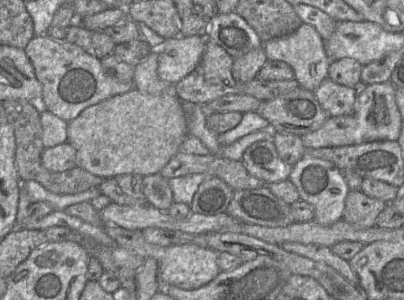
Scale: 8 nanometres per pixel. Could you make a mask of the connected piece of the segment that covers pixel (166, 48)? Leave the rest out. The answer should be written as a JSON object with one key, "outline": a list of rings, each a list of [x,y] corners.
{"outline":[[[194,35],[166,40],[159,50],[157,74],[173,86],[192,72],[205,51],[207,38]]]}

